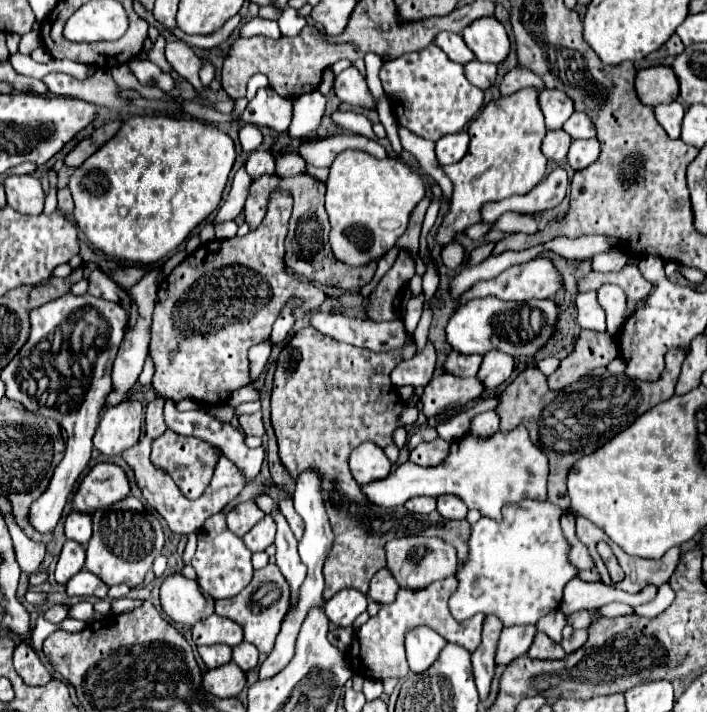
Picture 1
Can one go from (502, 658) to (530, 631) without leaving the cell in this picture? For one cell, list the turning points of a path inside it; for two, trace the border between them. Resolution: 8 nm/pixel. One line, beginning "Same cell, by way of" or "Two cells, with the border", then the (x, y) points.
Same cell, by way of (518, 646)

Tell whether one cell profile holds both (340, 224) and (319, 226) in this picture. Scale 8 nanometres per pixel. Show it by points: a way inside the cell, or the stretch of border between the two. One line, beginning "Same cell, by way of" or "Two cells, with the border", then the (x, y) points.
Two cells, with the border (329, 218), (331, 225), (330, 245), (339, 260), (353, 266), (368, 265), (372, 261), (377, 261)

